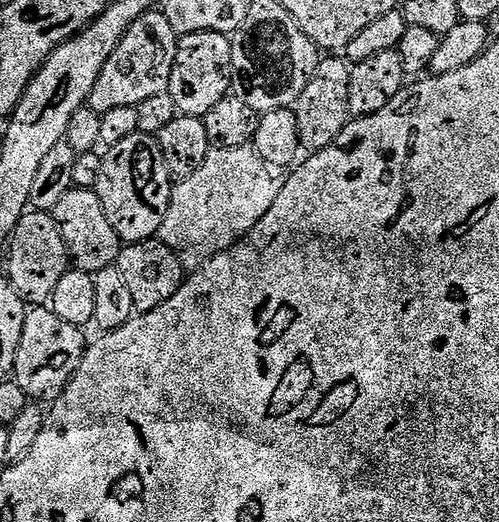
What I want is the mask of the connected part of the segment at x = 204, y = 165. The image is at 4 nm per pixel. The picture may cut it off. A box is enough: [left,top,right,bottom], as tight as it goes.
[161,143,286,267]

